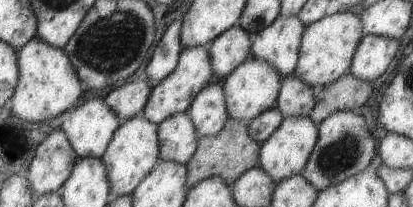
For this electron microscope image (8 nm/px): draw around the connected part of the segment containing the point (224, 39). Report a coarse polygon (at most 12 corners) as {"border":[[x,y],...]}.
{"border":[[238,23],[207,45],[214,79],[248,60],[250,33]]}

